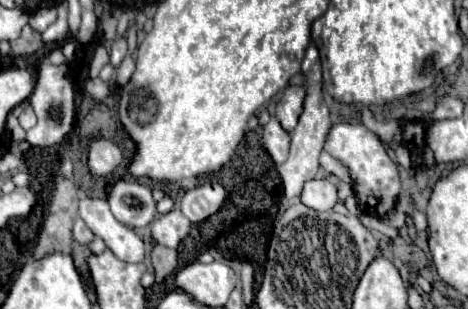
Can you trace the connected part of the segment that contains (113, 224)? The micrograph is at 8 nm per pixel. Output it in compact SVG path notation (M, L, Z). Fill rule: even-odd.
M81 199L79 203L79 217L85 221L85 225L99 237L105 241L107 249L119 257L121 261L129 261L129 263L141 263L145 257L145 247L143 241L135 235L133 229L121 225L107 201L103 199Z

